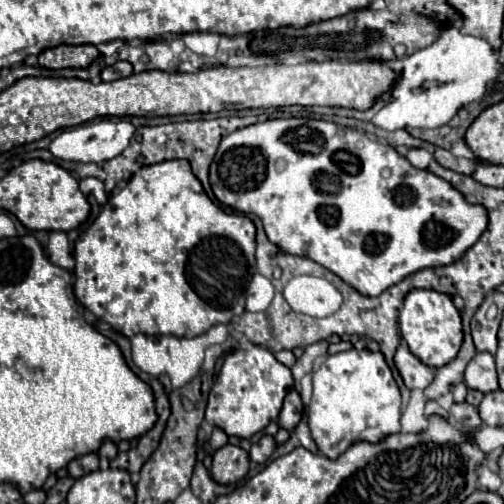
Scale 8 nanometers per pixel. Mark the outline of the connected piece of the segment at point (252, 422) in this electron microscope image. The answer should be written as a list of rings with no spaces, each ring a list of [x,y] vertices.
[[[253,345],[245,351],[237,349],[235,353],[225,357],[225,363],[209,393],[205,419],[221,427],[227,435],[251,439],[261,429],[265,429],[269,421],[277,419],[283,399],[287,391],[293,389],[293,385],[295,383],[291,369],[279,363],[269,349],[259,345]]]

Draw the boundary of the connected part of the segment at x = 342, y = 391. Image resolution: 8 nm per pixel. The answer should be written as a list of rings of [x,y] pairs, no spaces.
[[[349,349],[329,355],[317,371],[313,371],[313,397],[309,405],[309,429],[319,451],[337,459],[357,441],[379,443],[387,435],[401,431],[401,391],[393,379],[381,351]]]

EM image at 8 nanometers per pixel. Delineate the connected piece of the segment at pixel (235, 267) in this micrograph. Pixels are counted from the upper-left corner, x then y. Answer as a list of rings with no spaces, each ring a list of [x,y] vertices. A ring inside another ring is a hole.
[[[175,159],[175,161],[161,161],[155,165],[141,167],[129,183],[109,197],[109,201],[103,205],[99,217],[93,221],[93,225],[75,241],[75,297],[85,303],[85,307],[97,315],[99,319],[107,321],[113,329],[123,333],[125,337],[133,337],[137,333],[145,335],[175,335],[175,337],[197,337],[207,333],[213,325],[219,323],[231,323],[239,319],[245,313],[245,293],[247,287],[257,271],[255,265],[255,225],[247,215],[237,213],[225,213],[221,207],[217,207],[207,193],[203,191],[199,179],[191,173],[189,161]]]

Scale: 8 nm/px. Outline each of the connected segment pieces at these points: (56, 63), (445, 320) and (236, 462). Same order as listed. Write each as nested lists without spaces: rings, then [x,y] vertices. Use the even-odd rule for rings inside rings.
[[[59,45],[43,51],[39,55],[39,65],[45,69],[85,69],[89,67],[95,59],[99,57],[99,51],[95,45],[83,45],[83,47],[73,47],[73,45]]]
[[[413,289],[411,293],[407,293],[403,309],[399,313],[399,329],[405,343],[409,345],[409,351],[425,365],[435,369],[451,363],[463,343],[463,325],[459,311],[455,309],[449,295],[433,289]]]
[[[225,445],[215,451],[211,475],[217,483],[237,483],[249,471],[249,453],[237,445]]]

